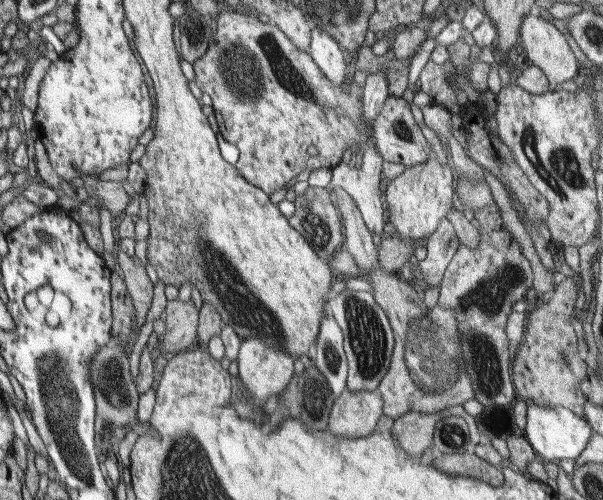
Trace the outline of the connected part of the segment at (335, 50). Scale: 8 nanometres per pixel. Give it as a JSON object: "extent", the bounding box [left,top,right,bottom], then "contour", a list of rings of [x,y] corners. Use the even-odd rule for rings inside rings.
{"extent":[308,26,347,90],"contour":[[[312,26],[308,54],[313,57],[313,62],[319,66],[321,72],[329,78],[329,82],[346,90],[347,64],[345,54],[343,54],[344,50],[333,40],[334,34],[329,29],[323,27],[323,30]]]}

